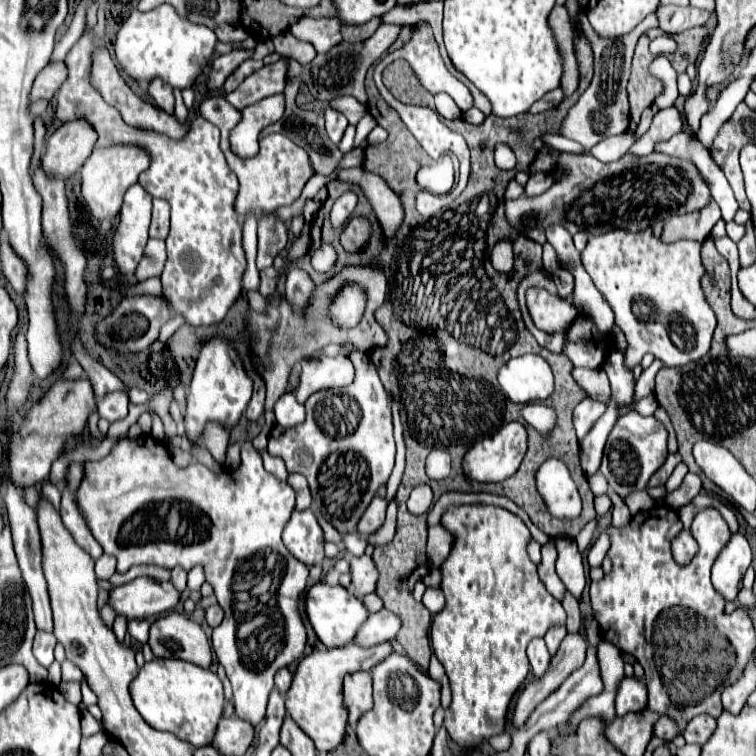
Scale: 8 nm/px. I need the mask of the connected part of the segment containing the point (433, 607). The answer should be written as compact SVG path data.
M426 589L422 603L426 605L426 609L428 609L432 615L436 615L436 613L440 613L440 611L444 609L446 599L444 599L444 593L442 593L440 589Z

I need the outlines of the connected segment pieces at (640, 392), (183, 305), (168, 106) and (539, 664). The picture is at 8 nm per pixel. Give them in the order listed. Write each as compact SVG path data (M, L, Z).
M654 361L654 363L640 375L640 379L638 379L638 383L636 383L634 401L642 399L642 397L646 397L646 395L650 395L650 393L654 391L654 377L656 377L656 373L660 371L660 367L662 367L662 363L660 363L660 361Z
M100 9L96 29L92 29L92 33L84 31L82 39L66 55L64 63L68 67L68 77L56 93L56 117L62 123L86 119L98 133L96 147L136 145L150 155L150 167L140 175L140 185L152 197L168 201L172 209L172 229L166 239L168 261L160 277L164 299L174 315L182 315L186 323L194 327L220 323L242 291L242 273L246 267L242 225L234 209L238 181L222 155L220 131L204 117L196 117L182 139L126 125L120 113L92 89L84 73L84 63L90 63L94 37L106 43L104 25L106 19Z
M152 81L152 85L148 85L148 93L154 97L154 103L166 111L166 113L174 113L174 93L170 85L164 85L162 81Z
M532 639L530 645L528 645L528 659L530 659L530 667L532 667L532 673L536 679L540 679L548 665L550 665L550 653L546 649L546 643L544 639Z

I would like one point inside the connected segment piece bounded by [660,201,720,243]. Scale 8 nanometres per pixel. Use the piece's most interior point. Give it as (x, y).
(695, 226)

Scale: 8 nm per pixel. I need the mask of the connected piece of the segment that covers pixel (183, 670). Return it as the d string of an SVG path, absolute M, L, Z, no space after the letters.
M152 659L150 663L144 663L130 683L130 695L134 707L148 725L158 731L174 733L194 747L212 743L212 733L216 731L224 709L224 693L218 675L182 659Z

